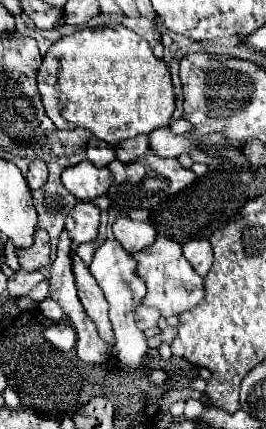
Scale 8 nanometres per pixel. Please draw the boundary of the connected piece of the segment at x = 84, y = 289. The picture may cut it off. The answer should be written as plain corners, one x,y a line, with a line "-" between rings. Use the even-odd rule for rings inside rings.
72,253
72,259
74,259
76,287
78,287
78,295
84,305
84,311
96,323
100,339
108,345
114,345
114,331
112,331
112,323
108,317
108,301
102,289
98,287
98,283
94,281
94,277
90,275
88,267
74,253

